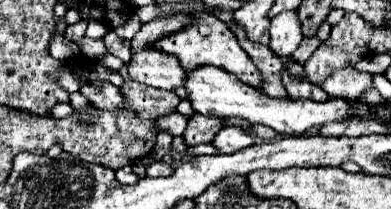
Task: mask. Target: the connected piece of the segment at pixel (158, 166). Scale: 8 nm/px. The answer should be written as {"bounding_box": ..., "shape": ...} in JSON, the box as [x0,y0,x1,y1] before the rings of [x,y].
{"bounding_box":[146,161,173,178],"shape":[[[156,161],[146,169],[146,176],[151,178],[167,177],[173,173],[171,165],[165,165],[163,161]]]}

